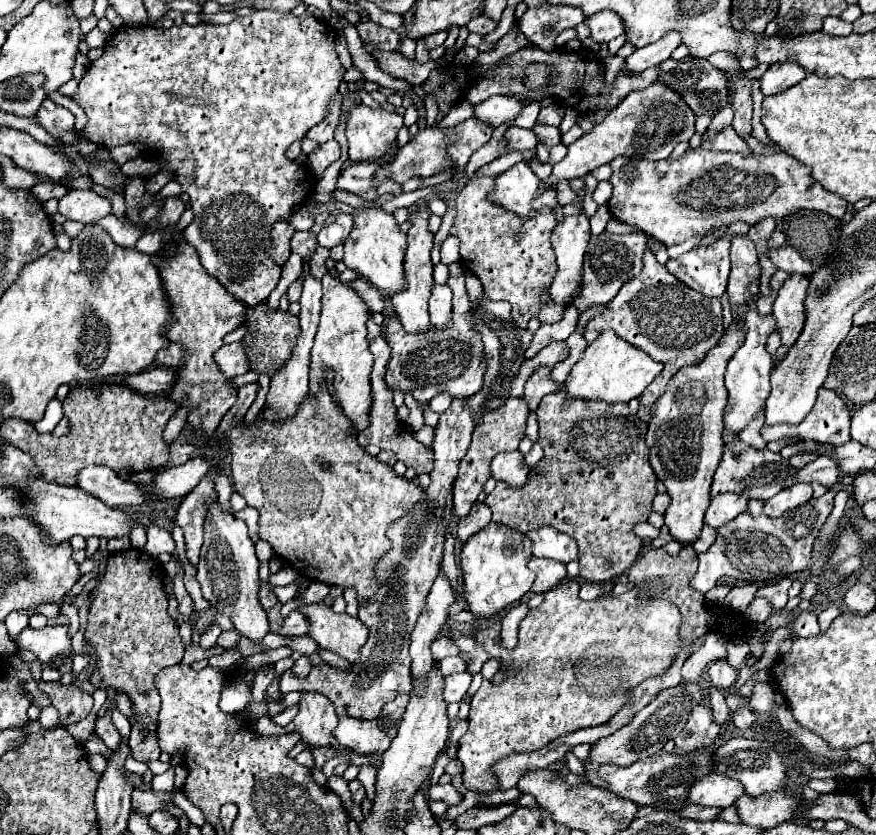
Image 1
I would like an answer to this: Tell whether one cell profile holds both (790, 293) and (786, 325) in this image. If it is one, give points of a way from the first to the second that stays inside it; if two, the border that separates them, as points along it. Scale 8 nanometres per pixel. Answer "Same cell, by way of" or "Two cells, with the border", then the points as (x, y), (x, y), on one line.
Same cell, by way of (782, 318)

